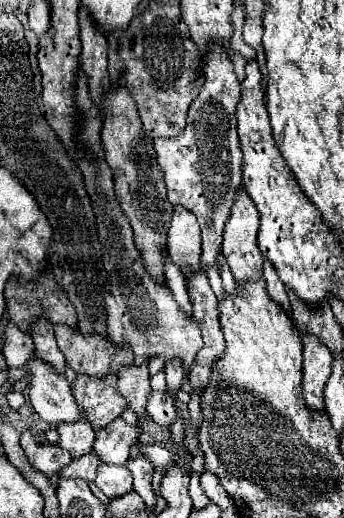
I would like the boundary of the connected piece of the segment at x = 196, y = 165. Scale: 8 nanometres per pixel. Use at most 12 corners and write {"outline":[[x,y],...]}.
{"outline":[[216,45],[186,129],[154,139],[170,203],[220,271],[242,187],[240,83]]}

